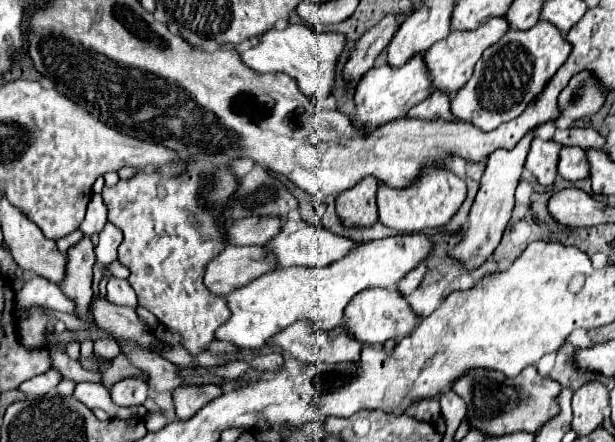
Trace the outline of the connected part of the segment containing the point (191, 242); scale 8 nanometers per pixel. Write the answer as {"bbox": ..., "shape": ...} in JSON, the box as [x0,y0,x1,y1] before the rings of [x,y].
{"bbox":[103,156,237,356],"shape":[[[195,156],[185,172],[175,178],[139,172],[131,180],[103,188],[107,220],[125,236],[117,256],[129,268],[127,282],[137,292],[139,304],[153,312],[163,326],[183,336],[183,346],[193,356],[215,340],[215,328],[231,316],[225,300],[203,286],[203,270],[207,260],[225,246],[223,224],[217,218],[235,188],[237,176],[225,166],[213,164],[209,156]]]}

